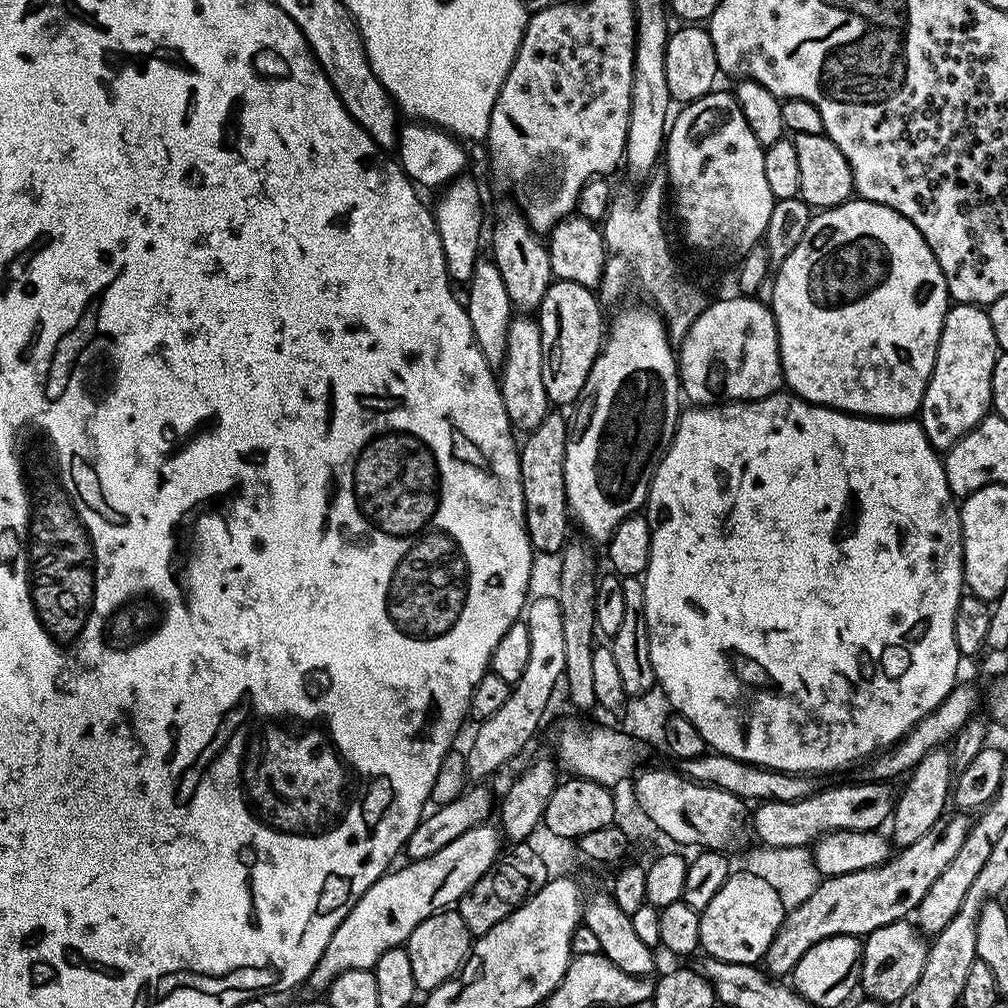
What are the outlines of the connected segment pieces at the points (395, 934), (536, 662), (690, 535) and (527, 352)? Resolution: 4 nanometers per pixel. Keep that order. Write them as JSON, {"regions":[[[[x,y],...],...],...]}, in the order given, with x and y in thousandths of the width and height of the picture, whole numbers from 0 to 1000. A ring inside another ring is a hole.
{"regions":[[[[481,815],[470,819],[466,823],[462,823],[462,827],[450,831],[450,835],[446,835],[446,839],[438,839],[438,843],[435,843],[435,847],[427,847],[427,851],[402,856],[402,861],[397,861],[394,865],[386,863],[380,869],[375,870],[355,891],[355,895],[349,900],[347,907],[343,907],[343,911],[339,911],[335,923],[331,923],[319,950],[312,958],[310,967],[304,973],[305,979],[324,982],[331,974],[331,970],[335,970],[335,966],[339,966],[343,962],[369,961],[375,954],[375,950],[379,950],[379,946],[383,946],[383,942],[404,938],[407,927],[411,927],[411,919],[423,915],[423,911],[427,911],[433,905],[439,905],[455,898],[458,887],[462,887],[462,883],[466,883],[466,879],[470,879],[470,875],[474,875],[474,871],[478,871],[478,867],[482,867],[482,863],[486,863],[486,859],[492,856],[497,848],[497,822],[492,819],[487,821],[486,818],[487,816]]],[[[551,590],[525,594],[518,611],[519,618],[526,625],[526,657],[518,673],[508,680],[506,692],[502,692],[498,704],[486,712],[475,715],[472,731],[464,742],[464,766],[469,775],[476,776],[479,770],[488,770],[507,750],[512,750],[524,738],[532,726],[548,689],[560,674],[562,661],[562,632],[558,629],[558,601]]],[[[775,387],[755,397],[736,397],[733,399],[711,399],[701,403],[687,403],[676,408],[675,418],[671,421],[671,430],[651,464],[647,481],[643,487],[641,511],[647,527],[647,545],[643,566],[639,568],[639,588],[641,589],[641,617],[643,618],[643,636],[645,637],[645,657],[649,661],[652,680],[660,686],[668,707],[681,713],[696,728],[699,739],[707,747],[724,752],[732,752],[741,758],[750,758],[754,762],[767,762],[773,766],[793,766],[795,768],[814,768],[813,766],[833,766],[852,754],[860,755],[871,746],[883,742],[909,719],[919,708],[943,688],[950,678],[948,666],[952,663],[954,652],[946,637],[946,605],[956,582],[956,535],[952,529],[952,506],[938,478],[937,457],[934,449],[926,444],[915,427],[912,416],[879,417],[863,413],[847,413],[844,409],[833,409],[829,405],[816,405],[814,401],[805,401],[782,387]]],[[[509,313],[502,335],[502,355],[494,369],[498,399],[509,426],[523,431],[544,414],[546,402],[538,379],[538,331],[535,320],[527,313]]]]}

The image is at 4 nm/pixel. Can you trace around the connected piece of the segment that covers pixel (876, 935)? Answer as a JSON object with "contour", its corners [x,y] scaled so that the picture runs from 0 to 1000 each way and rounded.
{"contour":[[[901,911],[883,915],[871,923],[862,925],[855,933],[852,983],[862,992],[872,992],[874,997],[887,998],[896,988],[903,986],[907,974],[915,970],[921,938],[922,934]]]}

